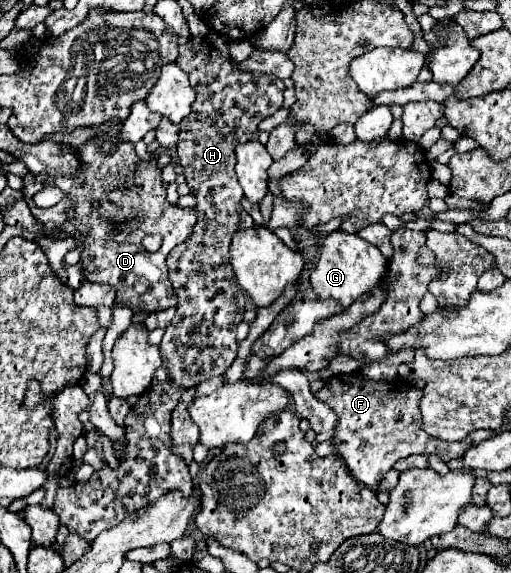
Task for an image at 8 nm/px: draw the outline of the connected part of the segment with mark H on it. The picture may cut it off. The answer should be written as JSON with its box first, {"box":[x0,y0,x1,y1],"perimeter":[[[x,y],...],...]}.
{"box":[52,38,284,542],"perimeter":[[[190,38],[180,46],[176,64],[190,74],[190,84],[196,92],[192,112],[180,122],[176,160],[196,196],[198,226],[194,226],[194,238],[176,246],[166,258],[168,276],[178,294],[178,308],[160,344],[162,366],[154,374],[150,390],[140,396],[138,404],[132,406],[124,418],[128,430],[126,458],[120,460],[118,470],[104,464],[88,482],[76,482],[68,490],[56,492],[52,510],[68,530],[78,530],[88,542],[102,530],[122,522],[126,514],[148,506],[174,488],[184,494],[194,492],[186,462],[170,454],[170,410],[174,410],[184,390],[224,374],[238,350],[236,326],[244,314],[246,292],[238,286],[232,266],[228,264],[228,246],[236,230],[244,230],[254,222],[240,204],[244,194],[234,174],[234,148],[252,140],[258,124],[280,110],[284,82],[280,78],[234,70],[234,66],[210,46],[208,38]]]}

